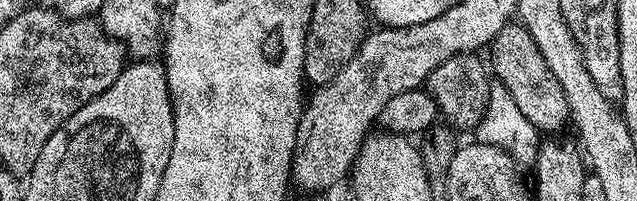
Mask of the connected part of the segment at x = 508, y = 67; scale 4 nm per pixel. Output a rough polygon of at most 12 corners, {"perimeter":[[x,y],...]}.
{"perimeter":[[519,23],[498,31],[490,73],[544,135],[568,104]]}

